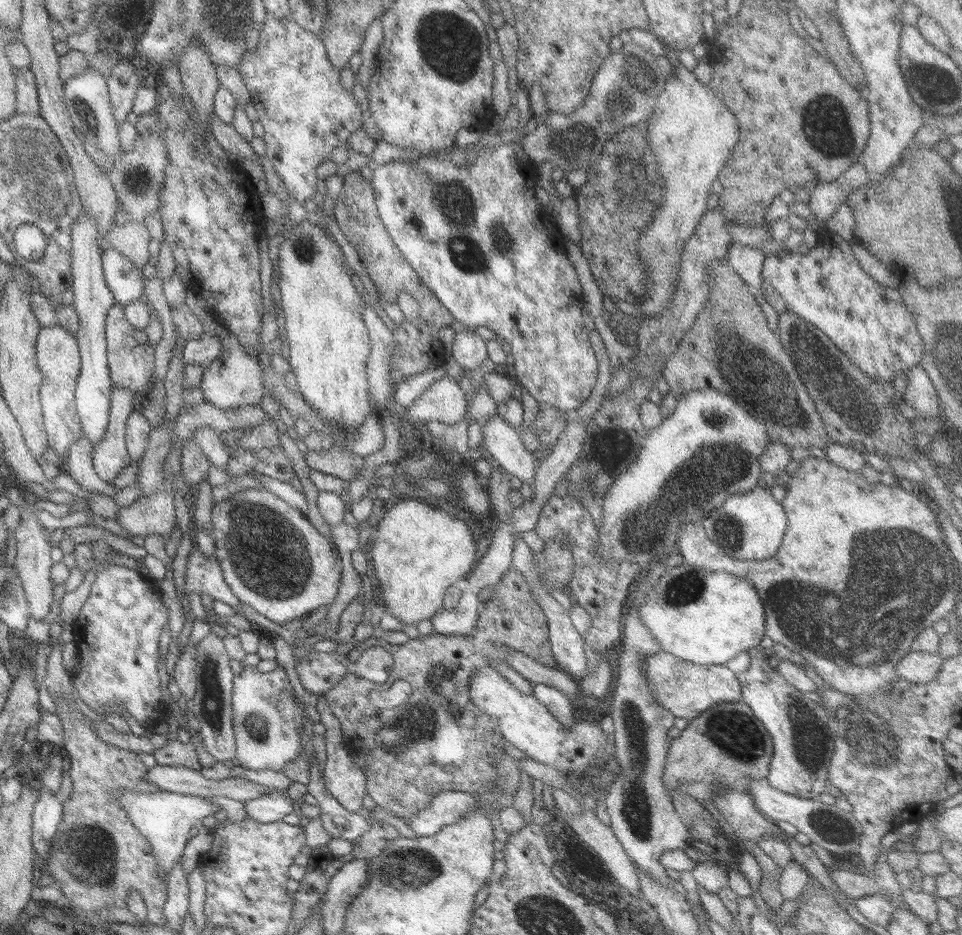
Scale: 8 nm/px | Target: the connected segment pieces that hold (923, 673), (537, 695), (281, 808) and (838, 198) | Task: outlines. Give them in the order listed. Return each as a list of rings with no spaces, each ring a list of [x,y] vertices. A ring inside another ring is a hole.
[[[909,650],[895,665],[896,675],[912,685],[920,686],[935,678],[942,660],[938,652]]]
[[[532,684],[531,689],[530,697],[542,704],[561,724],[564,724],[564,727],[569,728],[575,714],[573,702],[548,685]]]
[[[266,792],[253,800],[242,803],[245,816],[261,823],[281,821],[285,814],[292,812],[292,800],[278,792]]]
[[[839,181],[819,183],[809,188],[809,202],[806,204],[817,220],[827,220],[846,202],[848,192]]]

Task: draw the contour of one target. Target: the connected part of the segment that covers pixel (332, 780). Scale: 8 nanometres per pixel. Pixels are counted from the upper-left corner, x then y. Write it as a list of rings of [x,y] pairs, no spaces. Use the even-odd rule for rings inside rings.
[[[317,696],[316,711],[319,713],[320,722],[325,728],[323,735],[325,742],[325,756],[326,762],[323,768],[324,787],[327,792],[347,810],[347,812],[360,812],[361,811],[361,798],[365,796],[366,776],[364,770],[359,766],[355,756],[350,757],[349,753],[345,750],[343,743],[340,740],[341,730],[340,722],[331,714],[327,708],[324,696]]]

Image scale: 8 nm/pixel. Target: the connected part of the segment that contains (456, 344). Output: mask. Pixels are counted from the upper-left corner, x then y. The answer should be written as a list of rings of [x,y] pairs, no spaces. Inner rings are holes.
[[[472,330],[454,333],[449,355],[462,370],[475,370],[481,362],[488,360],[485,341]]]

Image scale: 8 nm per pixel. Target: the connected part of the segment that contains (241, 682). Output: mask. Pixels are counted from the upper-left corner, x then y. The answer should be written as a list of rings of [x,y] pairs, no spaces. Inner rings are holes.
[[[281,665],[274,670],[260,673],[253,666],[243,666],[239,675],[232,677],[230,693],[232,706],[232,731],[235,750],[234,764],[249,770],[280,771],[303,752],[299,730],[303,720],[311,721],[303,704],[294,697],[287,675]]]

